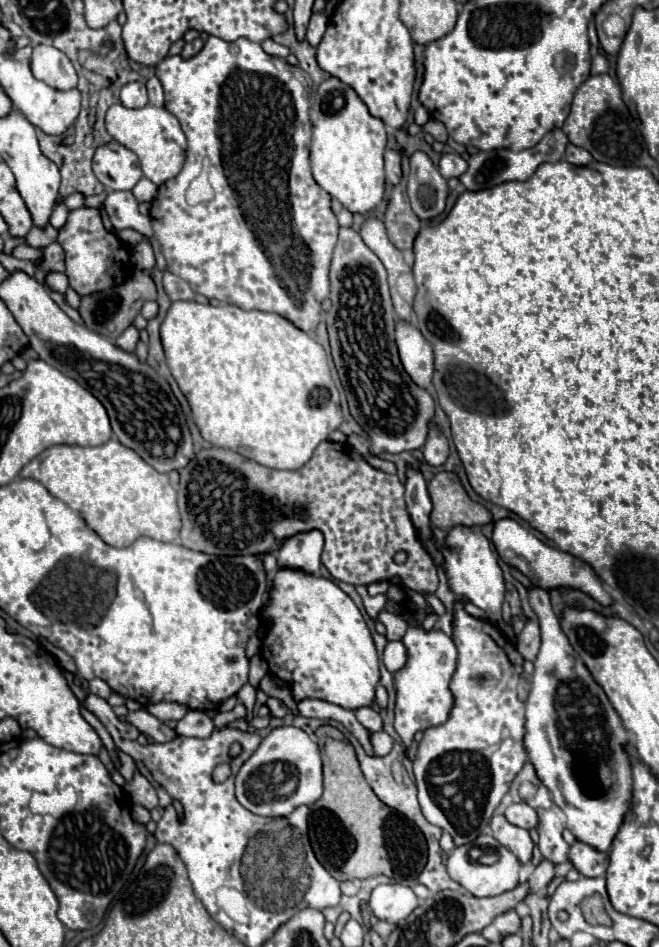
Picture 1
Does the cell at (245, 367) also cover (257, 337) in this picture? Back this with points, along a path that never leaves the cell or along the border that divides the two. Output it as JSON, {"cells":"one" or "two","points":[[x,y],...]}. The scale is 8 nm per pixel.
{"cells":"one","points":[[249,352]]}

